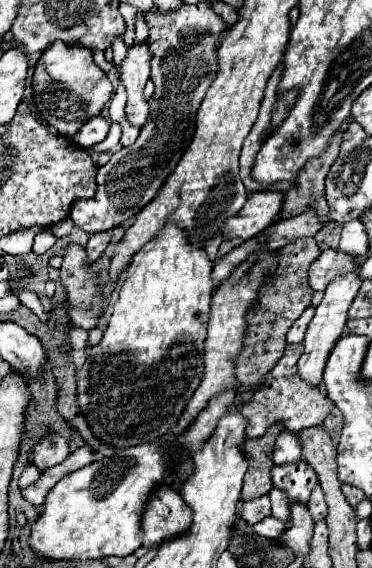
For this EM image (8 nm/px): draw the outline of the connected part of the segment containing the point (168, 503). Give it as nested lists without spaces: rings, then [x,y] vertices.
[[[162,485],[148,501],[146,513],[142,517],[144,543],[142,547],[150,549],[152,545],[160,545],[170,537],[178,537],[188,531],[192,523],[192,511],[174,489]]]

